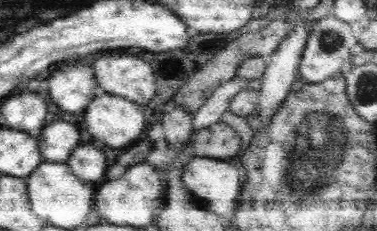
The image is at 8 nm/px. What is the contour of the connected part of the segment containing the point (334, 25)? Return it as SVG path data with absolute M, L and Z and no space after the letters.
M324 16L312 25L313 31L307 40L301 67L299 68L299 77L307 82L317 83L332 77L341 71L346 61L350 60L352 52L350 48L358 43L358 39L352 33L352 27L347 22L338 19L338 17Z

